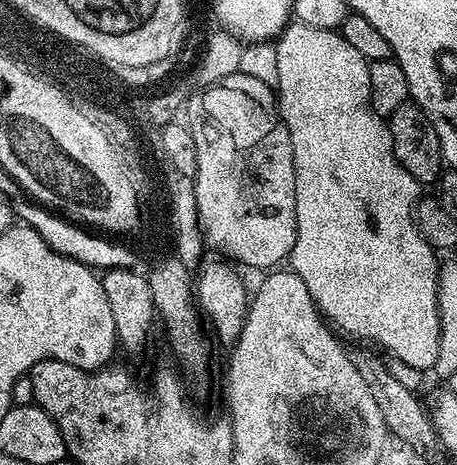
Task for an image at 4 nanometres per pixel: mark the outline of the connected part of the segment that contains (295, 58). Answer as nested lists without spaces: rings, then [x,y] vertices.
[[[295,21],[289,22],[288,26],[280,32],[274,46],[278,57],[278,83],[275,87],[278,92],[278,110],[292,142],[294,169],[296,170],[296,240],[290,256],[291,270],[296,271],[298,277],[302,277],[302,281],[306,281],[306,289],[310,289],[310,297],[315,301],[317,310],[337,332],[345,331],[350,338],[356,339],[352,341],[363,341],[365,344],[375,345],[377,348],[385,347],[396,358],[385,360],[390,377],[396,378],[397,382],[415,393],[416,396],[431,396],[438,385],[436,384],[437,376],[430,369],[435,368],[438,341],[440,340],[438,277],[440,276],[441,260],[416,227],[416,205],[422,198],[422,192],[420,192],[422,185],[414,177],[410,177],[410,173],[406,173],[406,169],[402,169],[398,157],[394,157],[394,145],[385,116],[378,114],[372,107],[369,62],[362,57],[362,53],[358,53],[358,49],[351,47],[336,31],[310,29],[310,25],[302,25]]]

